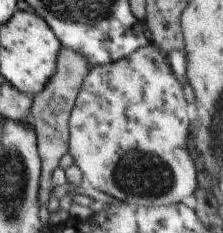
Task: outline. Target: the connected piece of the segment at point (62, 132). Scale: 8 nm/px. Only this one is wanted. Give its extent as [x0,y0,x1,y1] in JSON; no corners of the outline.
[30,47,92,205]

